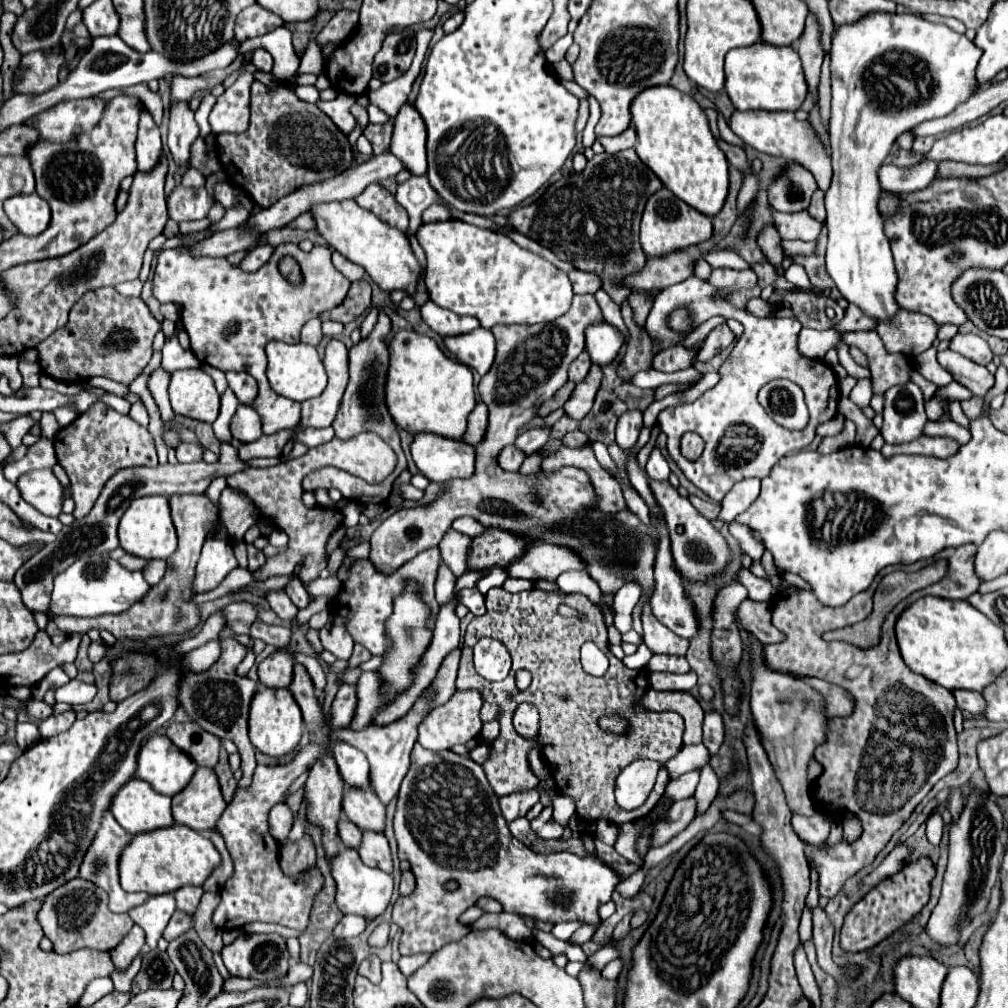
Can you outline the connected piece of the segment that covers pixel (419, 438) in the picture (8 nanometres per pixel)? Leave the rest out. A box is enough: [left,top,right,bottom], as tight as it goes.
[411,433,475,483]

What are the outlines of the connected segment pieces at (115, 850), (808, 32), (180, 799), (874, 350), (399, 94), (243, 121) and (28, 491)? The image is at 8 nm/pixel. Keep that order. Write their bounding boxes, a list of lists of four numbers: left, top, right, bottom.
[[79,811,149,913],[797,13,823,105],[173,767,225,833],[841,329,915,393],[369,31,433,119],[209,53,253,135],[15,469,63,517]]

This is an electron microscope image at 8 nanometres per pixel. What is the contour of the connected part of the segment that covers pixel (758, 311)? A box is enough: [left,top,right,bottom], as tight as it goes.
[747,299,775,317]

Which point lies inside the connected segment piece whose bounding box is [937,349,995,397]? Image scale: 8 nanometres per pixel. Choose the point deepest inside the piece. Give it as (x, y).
(976, 378)

